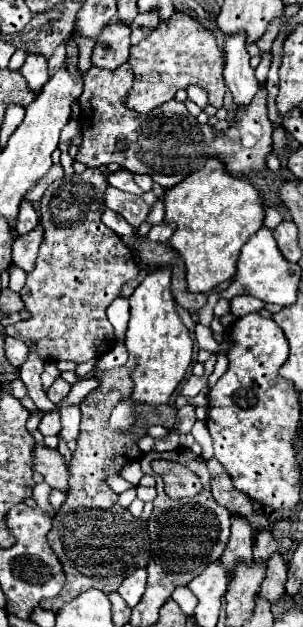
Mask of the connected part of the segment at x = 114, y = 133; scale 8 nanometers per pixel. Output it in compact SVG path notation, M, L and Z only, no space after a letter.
M128 62L118 66L118 70L100 70L98 66L92 66L84 74L84 92L78 98L82 108L78 116L82 144L78 146L74 160L86 164L88 168L118 162L124 170L134 174L150 174L162 188L176 186L188 174L200 170L212 156L220 158L226 170L236 176L266 168L266 154L272 152L272 122L268 120L268 92L264 86L256 92L248 106L238 108L232 128L226 132L216 132L210 124L198 124L186 106L176 100L170 100L148 114L128 110L124 106L124 98L132 86L132 78L128 80L128 76L134 76Z

